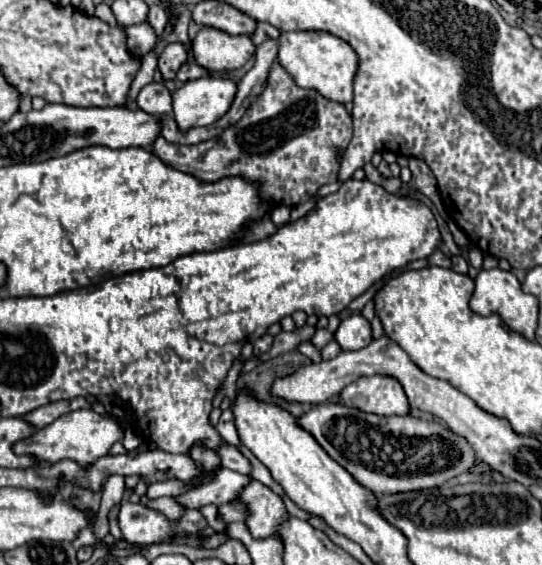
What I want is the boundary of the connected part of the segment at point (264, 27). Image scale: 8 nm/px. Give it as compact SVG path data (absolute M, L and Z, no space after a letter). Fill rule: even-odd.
M257 23L257 27L255 27L255 31L253 31L253 35L255 35L255 45L259 45L259 43L263 43L267 37L273 37L273 39L277 39L279 37L279 29L275 29L273 25L269 25L269 23Z

